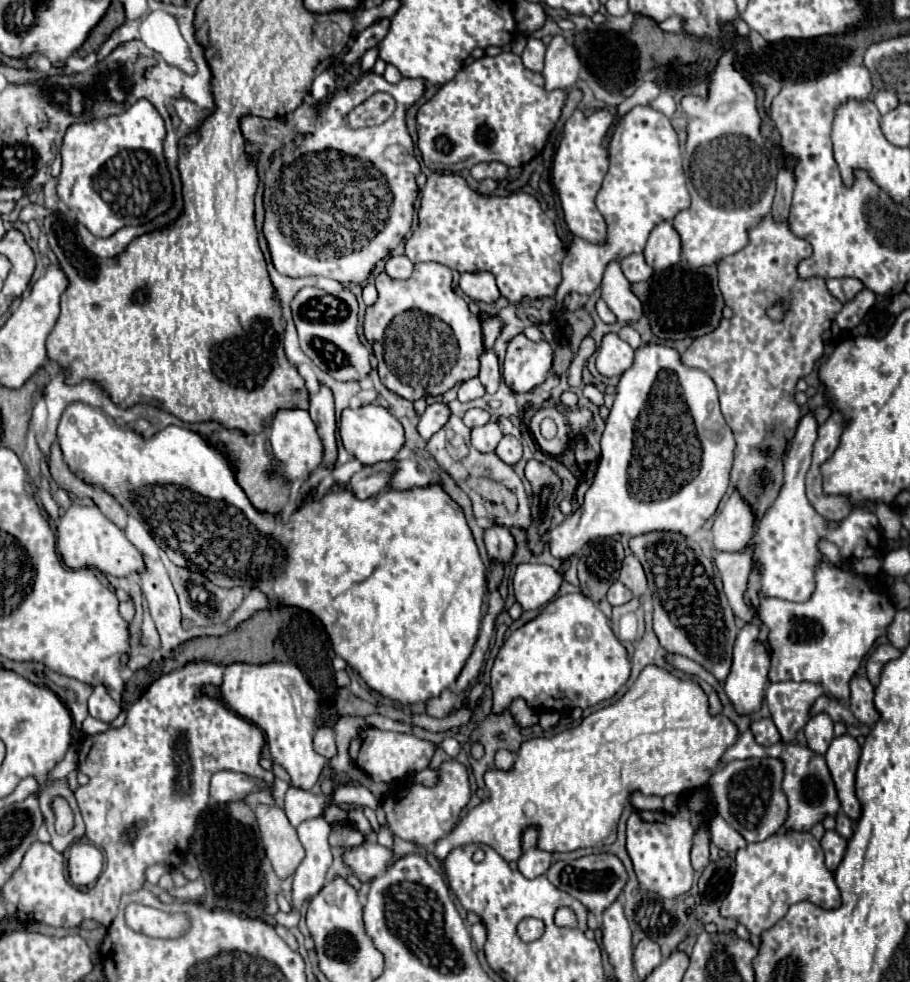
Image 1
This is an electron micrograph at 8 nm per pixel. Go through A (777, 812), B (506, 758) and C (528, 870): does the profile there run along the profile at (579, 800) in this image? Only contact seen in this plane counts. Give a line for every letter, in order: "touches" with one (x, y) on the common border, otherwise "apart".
A: touches (713, 774)
B: touches (510, 769)
C: touches (537, 841)

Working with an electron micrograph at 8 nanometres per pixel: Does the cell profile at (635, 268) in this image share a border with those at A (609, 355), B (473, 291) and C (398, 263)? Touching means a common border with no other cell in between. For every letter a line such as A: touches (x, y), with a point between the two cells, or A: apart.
A: apart
B: apart
C: apart

